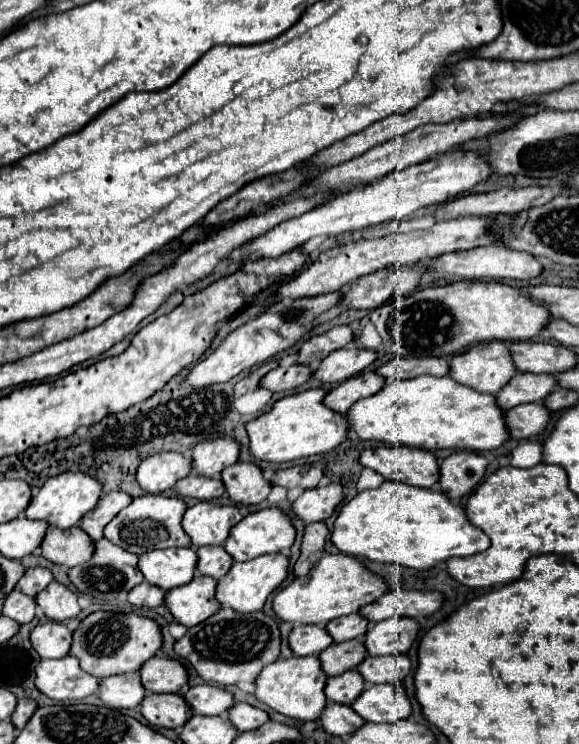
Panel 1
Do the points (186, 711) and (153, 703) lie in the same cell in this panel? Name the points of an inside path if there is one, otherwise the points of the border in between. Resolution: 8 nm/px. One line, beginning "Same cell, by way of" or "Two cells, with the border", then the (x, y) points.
Same cell, by way of (166, 707)

